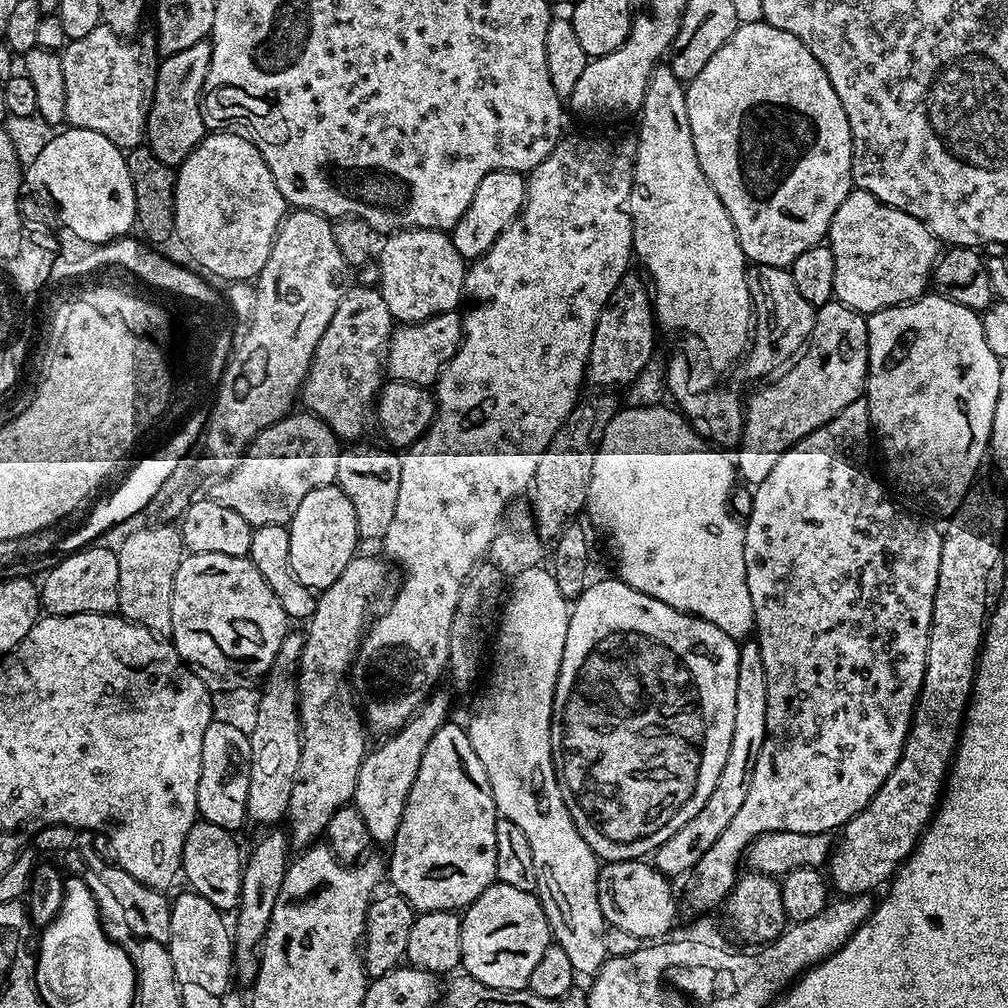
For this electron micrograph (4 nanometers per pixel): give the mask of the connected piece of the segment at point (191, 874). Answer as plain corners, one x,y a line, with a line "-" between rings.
197,819
196,823
190,826
190,834
186,834
186,842
182,846
180,871
183,879
188,879
187,887
202,898
206,898
206,902
213,904
222,914
235,913
240,906
245,857
242,852
240,856
240,844
235,840
236,838
233,833
226,831
222,826
214,826
214,822

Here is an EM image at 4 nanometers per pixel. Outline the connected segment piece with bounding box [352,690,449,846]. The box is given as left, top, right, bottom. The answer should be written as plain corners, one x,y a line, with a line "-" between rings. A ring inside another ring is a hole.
440,690
433,691
432,695
421,704
420,708
408,719
401,728
395,732
385,735
384,740
376,749
369,751
364,757
362,766
358,770
358,786
352,795
352,804
362,814
366,822
366,830
370,830
370,838
373,845
391,845
392,840
398,834
398,826
402,822
402,814
406,810
406,798
410,794
410,786
414,786
414,778
418,774
418,762
422,760
422,754
426,752
426,746
430,744
430,738
449,719
448,700
440,693

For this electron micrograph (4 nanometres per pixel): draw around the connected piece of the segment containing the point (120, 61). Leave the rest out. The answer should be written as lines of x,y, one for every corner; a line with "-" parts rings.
101,26
64,45
60,52
62,79
66,82
64,118
71,127
94,130
110,138
110,142
122,150
138,148
145,143
158,53
155,39
151,35
143,36
125,38

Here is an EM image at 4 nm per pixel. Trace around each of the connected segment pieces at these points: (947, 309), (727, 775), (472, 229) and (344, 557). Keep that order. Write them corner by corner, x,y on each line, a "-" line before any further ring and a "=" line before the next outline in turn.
925,294
919,300
911,300
909,304
896,304
892,308
884,308
880,312
873,312
867,317
868,321
868,378
866,381
866,399
868,413
872,419
875,435
880,435
880,456
884,459
883,479
887,487
892,488
904,500
909,500
916,508
924,512
933,512
936,516
951,517
959,510
969,495
968,487
976,476
976,467
983,462
984,456
989,455
992,439
992,423
994,422
994,406
998,402
1000,393
1001,357
990,350
986,343
986,334
982,334
980,316
974,310
962,306
958,302
950,302
944,296
=
748,638
740,644
740,665
738,666
738,690
734,702
734,734
730,738
730,754
726,754
726,766
722,766
722,774
718,774
718,782
706,798
706,803
678,834
670,834
662,846
654,853
654,867
669,878
683,877
691,873
692,867
718,842
722,830
738,814
742,801
750,790
750,778
754,770
756,755
762,750
762,742
766,738
766,680
762,670
760,645
755,639
=
494,170
478,182
478,190
474,190
474,198
470,198
470,206
466,206
466,214
458,218
458,222
450,229
450,239
454,250
465,262
477,260
484,256
494,242
498,242
498,234
506,230
520,211
524,208
526,186
528,185
525,173
511,172
510,170
=
335,484
310,490
298,505
292,523
287,525
290,534
290,566
302,586
323,590
338,579
338,574
357,555
356,515
350,498

